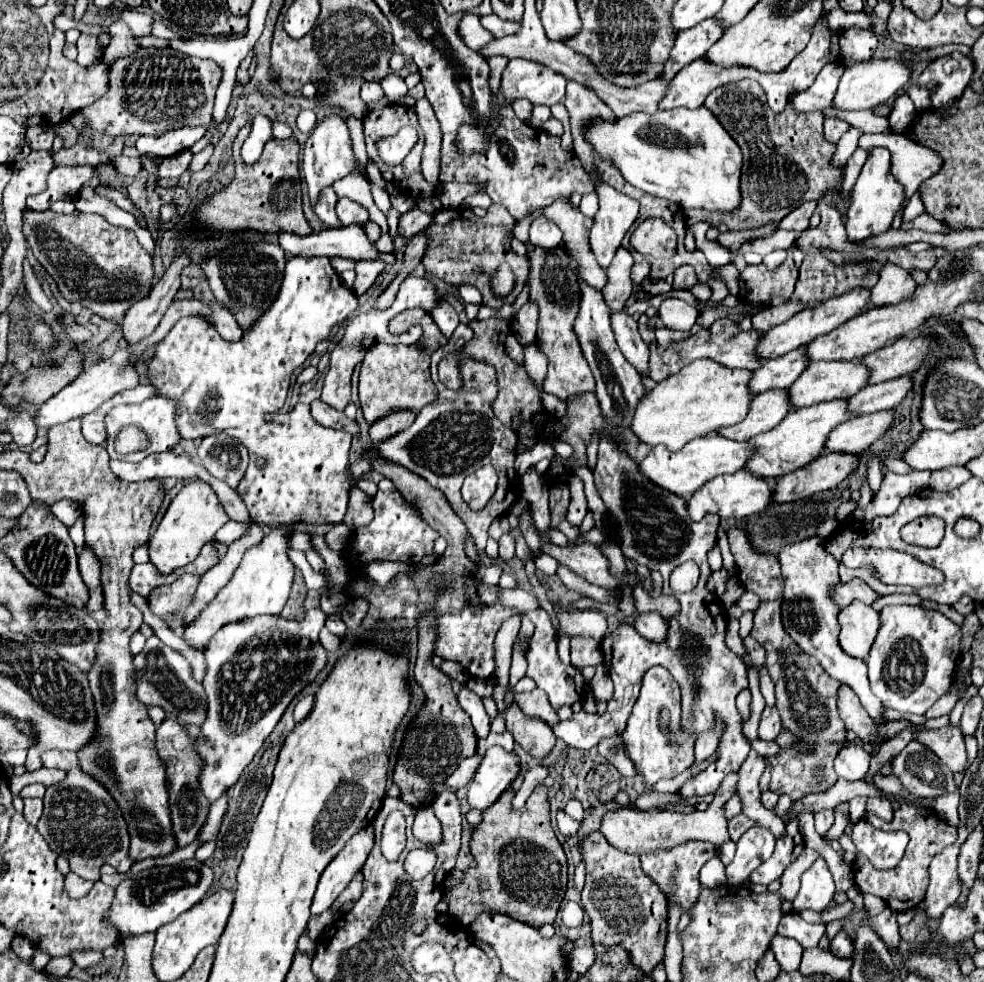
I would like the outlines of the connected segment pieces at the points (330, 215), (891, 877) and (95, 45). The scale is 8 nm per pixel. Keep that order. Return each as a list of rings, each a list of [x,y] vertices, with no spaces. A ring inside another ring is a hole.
[[[327,188],[323,190],[317,206],[315,206],[315,214],[319,216],[319,220],[323,224],[327,224],[329,228],[341,228],[343,224],[337,220],[337,214],[335,214],[335,204],[337,204],[337,196],[333,192],[333,188]]]
[[[899,806],[893,814],[891,822],[885,822],[877,816],[867,818],[869,824],[873,824],[875,828],[881,830],[903,830],[909,834],[909,846],[905,850],[903,860],[893,868],[893,870],[873,870],[871,862],[857,854],[857,860],[853,864],[853,876],[855,876],[855,884],[861,888],[863,894],[873,894],[883,898],[891,908],[915,908],[923,898],[925,898],[925,888],[929,886],[929,860],[933,860],[933,856],[937,852],[941,852],[941,848],[947,848],[949,844],[953,844],[953,840],[957,840],[957,826],[951,826],[943,820],[937,818],[937,814],[929,808],[913,808],[913,806]]]
[[[81,34],[79,40],[77,40],[77,50],[79,50],[79,56],[77,56],[77,62],[81,66],[91,66],[95,64],[99,58],[101,58],[101,42],[99,42],[99,36],[91,36],[91,34]]]

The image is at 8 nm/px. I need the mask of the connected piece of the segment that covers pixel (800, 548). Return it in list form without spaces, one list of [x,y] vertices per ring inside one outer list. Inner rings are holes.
[[[811,536],[801,542],[789,544],[789,546],[781,548],[779,562],[781,562],[781,570],[783,570],[783,580],[785,580],[785,592],[783,592],[783,604],[781,604],[785,630],[789,632],[789,636],[797,642],[797,646],[805,654],[819,660],[819,664],[825,668],[825,672],[831,678],[835,678],[841,684],[847,684],[859,696],[859,700],[861,700],[863,708],[869,712],[869,716],[879,722],[883,718],[883,714],[881,714],[883,704],[877,700],[877,696],[869,688],[865,662],[847,656],[837,642],[839,606],[831,602],[829,588],[839,582],[839,574],[837,574],[837,560],[829,552],[825,552],[825,540]]]

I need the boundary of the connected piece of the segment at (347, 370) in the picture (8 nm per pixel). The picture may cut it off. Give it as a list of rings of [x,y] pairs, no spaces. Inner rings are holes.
[[[337,346],[331,352],[329,372],[325,376],[321,400],[343,412],[351,400],[351,374],[357,362],[361,362],[365,350],[361,346]]]

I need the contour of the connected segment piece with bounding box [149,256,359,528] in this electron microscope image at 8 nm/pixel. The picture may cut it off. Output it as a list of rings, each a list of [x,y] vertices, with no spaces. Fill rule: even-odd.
[[[294,256],[285,266],[277,300],[239,342],[223,340],[201,318],[181,318],[157,346],[149,364],[149,380],[159,394],[179,402],[179,434],[197,440],[225,432],[249,450],[249,468],[237,486],[237,494],[259,526],[273,528],[293,520],[337,524],[345,516],[349,432],[317,424],[309,414],[309,404],[297,404],[293,410],[269,418],[265,414],[285,404],[293,370],[357,306],[357,294],[341,284],[329,258]],[[259,458],[265,460],[263,466],[257,464]]]

